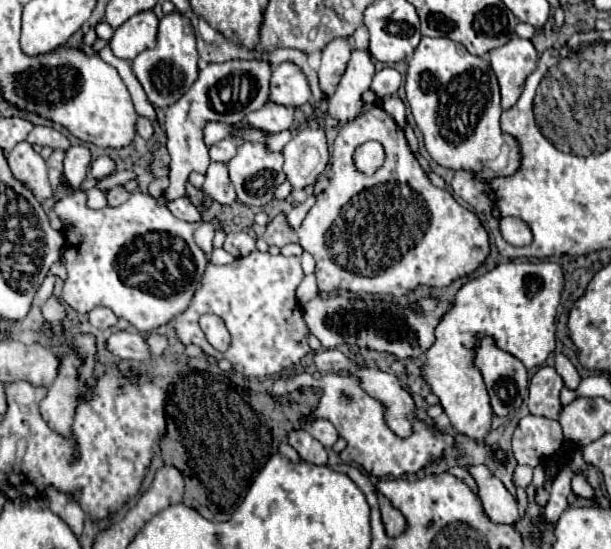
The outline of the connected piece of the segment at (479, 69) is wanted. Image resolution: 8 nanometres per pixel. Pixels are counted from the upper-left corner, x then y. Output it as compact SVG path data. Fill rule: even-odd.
M423 36L409 62L405 90L427 152L437 164L473 170L483 178L507 176L519 168L517 142L499 128L499 86L485 58L469 54L449 38Z

